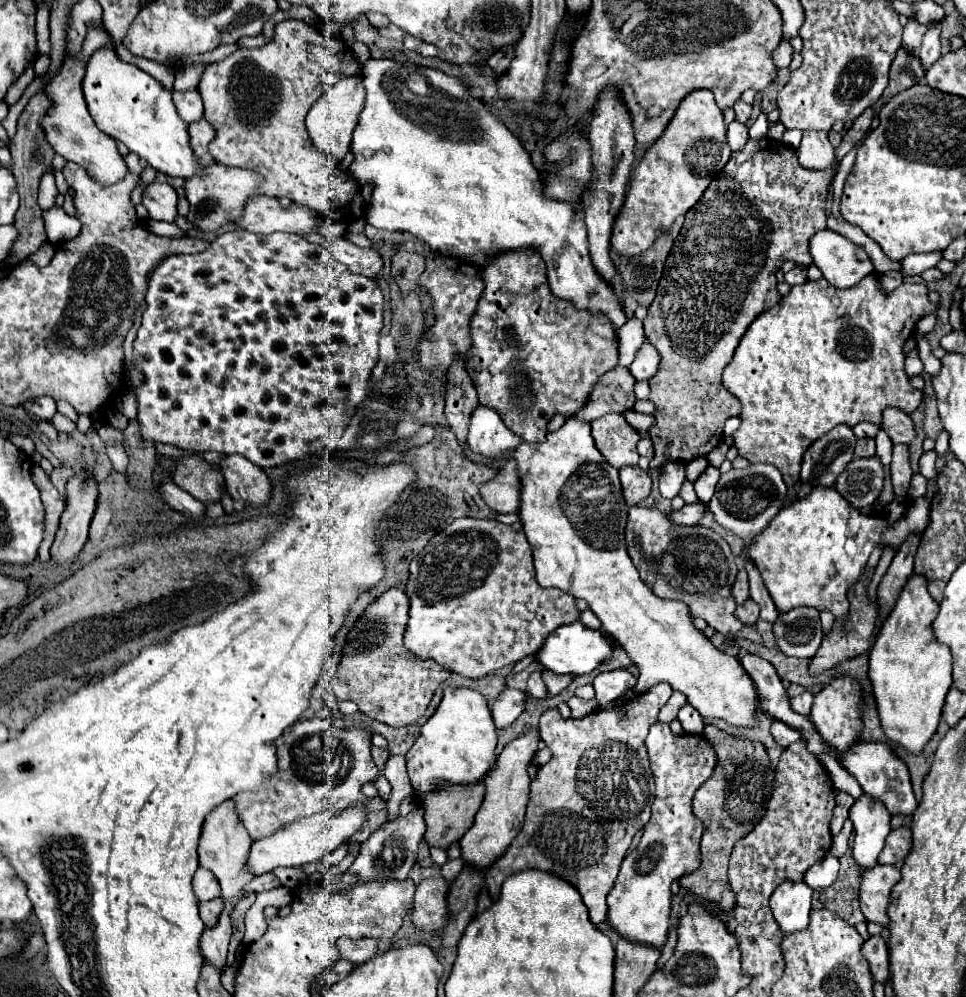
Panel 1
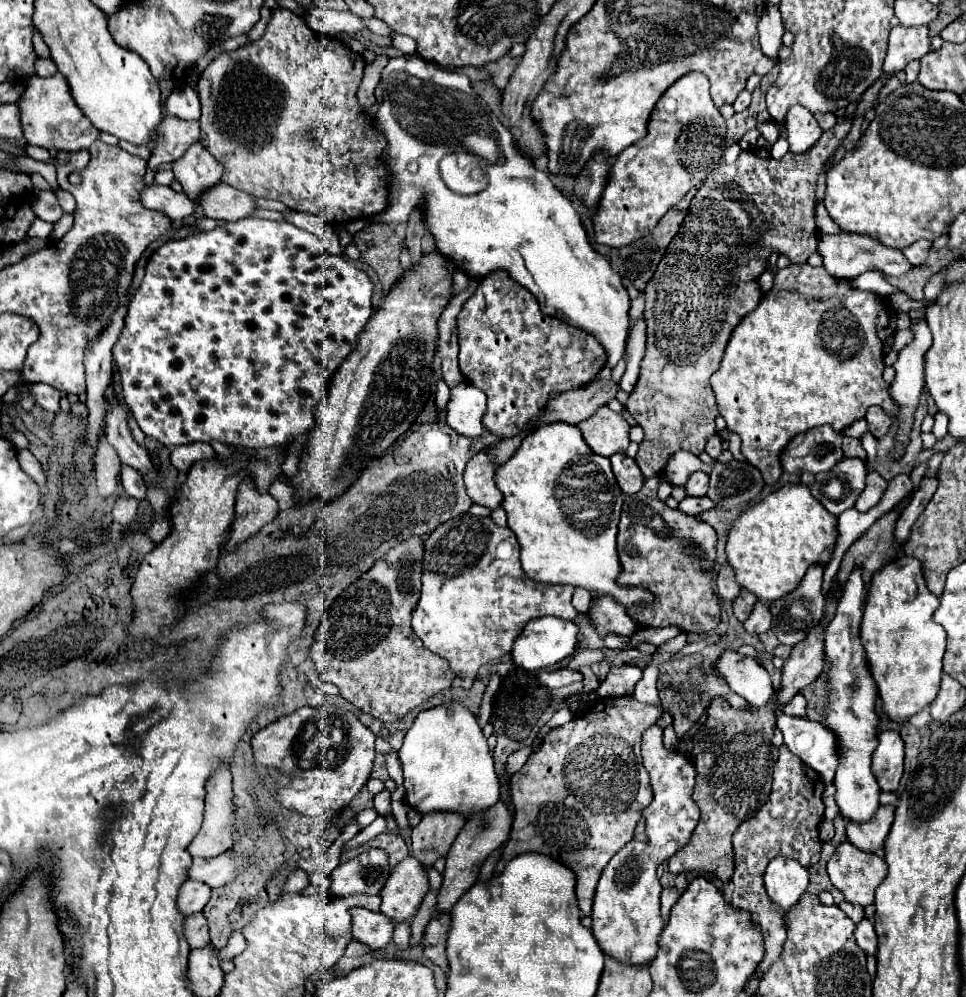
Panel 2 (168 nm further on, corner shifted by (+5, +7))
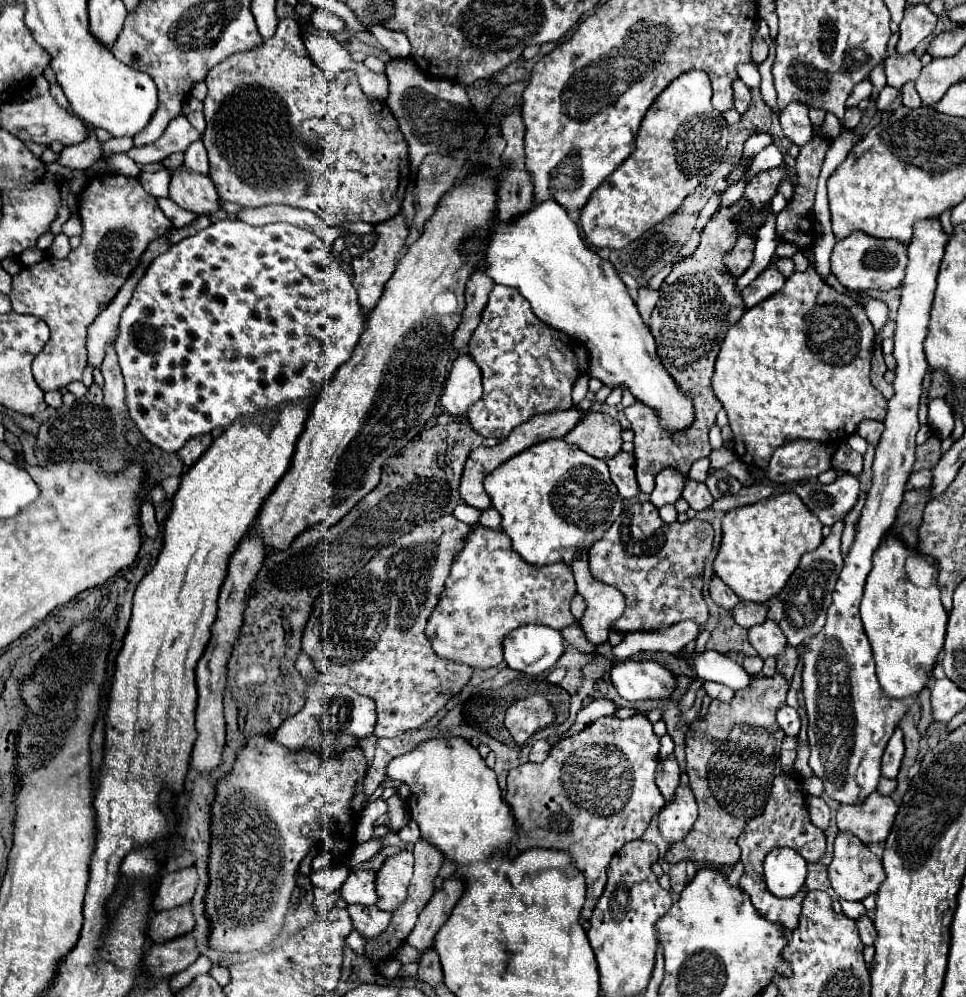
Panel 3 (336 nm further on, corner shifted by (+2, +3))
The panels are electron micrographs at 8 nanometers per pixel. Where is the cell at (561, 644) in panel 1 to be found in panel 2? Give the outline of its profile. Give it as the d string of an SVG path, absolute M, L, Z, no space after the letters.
M552 615L538 617L538 619L532 619L516 639L516 645L512 649L512 661L514 665L524 667L526 671L536 671L572 657L576 649L578 649L578 625L574 621L552 617Z

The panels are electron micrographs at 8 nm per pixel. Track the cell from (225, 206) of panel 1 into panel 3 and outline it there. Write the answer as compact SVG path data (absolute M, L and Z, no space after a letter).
M193 141L193 143L189 145L189 149L185 151L185 165L187 165L191 171L197 171L197 173L203 173L203 175L209 173L207 151L205 151L205 147L203 147L201 141Z

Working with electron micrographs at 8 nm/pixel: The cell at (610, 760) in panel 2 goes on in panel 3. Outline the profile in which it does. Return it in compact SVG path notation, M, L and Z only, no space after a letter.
M645 715L629 719L601 717L581 733L559 741L543 763L523 763L507 775L505 801L527 829L509 847L509 857L531 847L559 849L575 857L587 881L583 919L591 913L607 883L607 865L629 841L641 839L653 815L663 807L663 795L655 785L659 763L659 737Z

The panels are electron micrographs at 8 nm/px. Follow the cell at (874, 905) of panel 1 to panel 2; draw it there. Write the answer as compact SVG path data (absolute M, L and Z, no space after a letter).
M844 841L828 861L828 875L848 903L866 907L874 903L874 891L886 877L886 861Z

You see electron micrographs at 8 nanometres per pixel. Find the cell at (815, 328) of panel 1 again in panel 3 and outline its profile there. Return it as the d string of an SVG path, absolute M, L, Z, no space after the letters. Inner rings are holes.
M811 267L803 273L793 273L779 293L747 309L743 317L727 331L715 361L715 373L711 377L711 383L715 395L727 411L729 425L735 437L733 451L739 461L765 469L773 451L789 441L809 439L837 445L849 435L853 435L861 421L885 421L887 401L871 385L869 379L875 331L861 305L847 299L845 295L839 297L841 299L837 299L837 293ZM823 307L829 311L823 313L825 321L821 323L827 325L827 329L807 333L809 329L805 325L805 319L809 317L809 313L815 313L817 309L821 311Z

